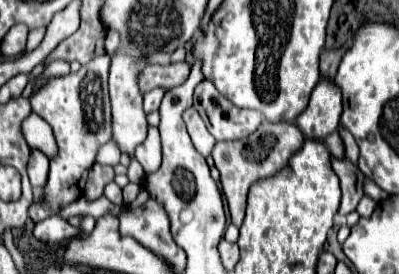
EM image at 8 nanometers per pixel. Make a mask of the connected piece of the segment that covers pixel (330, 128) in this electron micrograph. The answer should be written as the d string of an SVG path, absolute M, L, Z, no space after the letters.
M321 80L313 92L307 110L299 114L297 124L305 138L317 138L323 140L339 126L343 100L339 94L339 88L333 80Z

